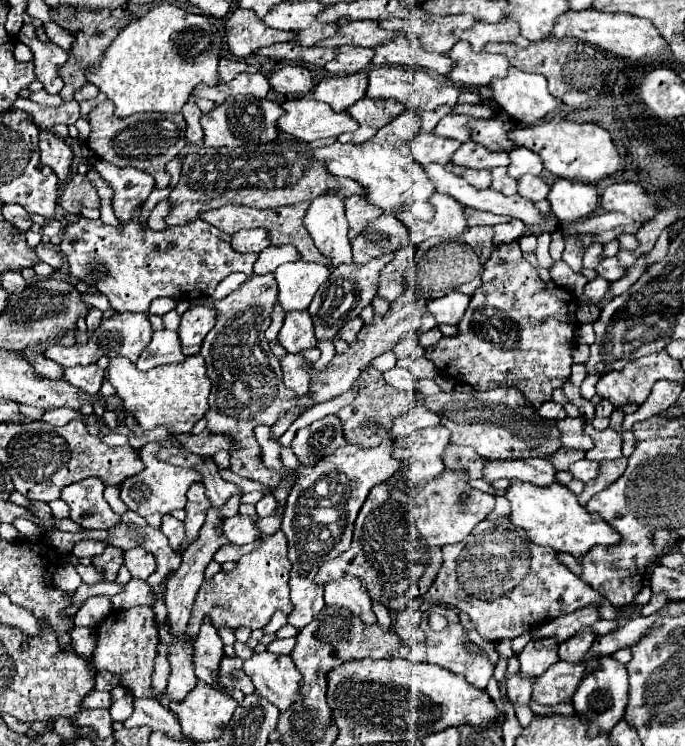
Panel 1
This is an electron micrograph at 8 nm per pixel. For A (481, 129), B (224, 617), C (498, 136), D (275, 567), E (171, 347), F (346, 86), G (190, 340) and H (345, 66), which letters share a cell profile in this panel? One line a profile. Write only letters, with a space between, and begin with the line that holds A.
A C
B D
E
F
G
H

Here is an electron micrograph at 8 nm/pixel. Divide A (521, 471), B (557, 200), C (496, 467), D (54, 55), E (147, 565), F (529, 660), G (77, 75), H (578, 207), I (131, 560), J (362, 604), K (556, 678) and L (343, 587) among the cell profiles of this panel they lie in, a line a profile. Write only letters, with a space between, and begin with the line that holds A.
A C
B H
D
E I
F
G
J L
K

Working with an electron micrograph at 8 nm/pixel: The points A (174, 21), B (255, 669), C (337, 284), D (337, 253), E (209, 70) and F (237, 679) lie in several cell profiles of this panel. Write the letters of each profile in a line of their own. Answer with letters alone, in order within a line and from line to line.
A E
B
C
D
F

